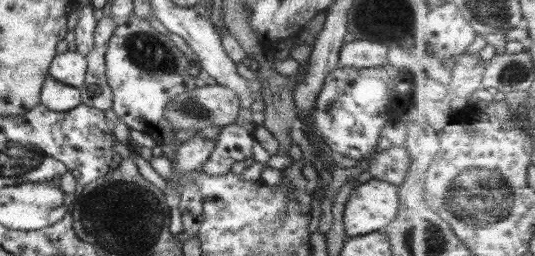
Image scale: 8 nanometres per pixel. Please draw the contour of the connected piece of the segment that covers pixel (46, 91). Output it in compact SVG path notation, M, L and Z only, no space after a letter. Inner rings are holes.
M46 75L41 86L40 104L55 113L69 111L81 104L80 91Z

